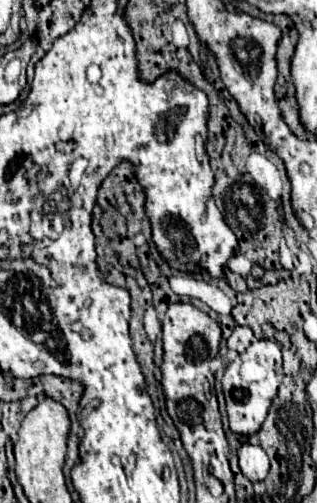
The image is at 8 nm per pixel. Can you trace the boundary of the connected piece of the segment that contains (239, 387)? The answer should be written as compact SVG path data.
M260 339L254 341L244 353L240 353L228 367L222 379L224 385L224 397L226 397L226 413L230 429L238 435L250 437L258 433L262 427L266 413L270 409L272 399L278 393L278 387L282 383L282 352L276 341Z

